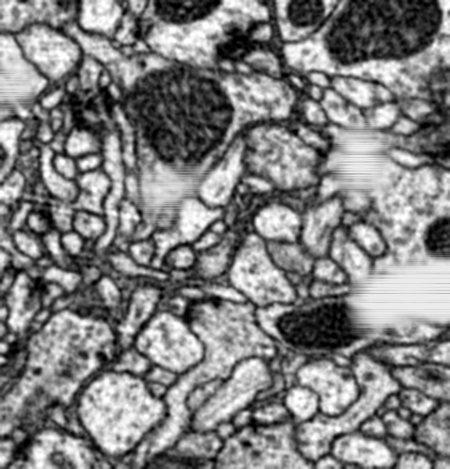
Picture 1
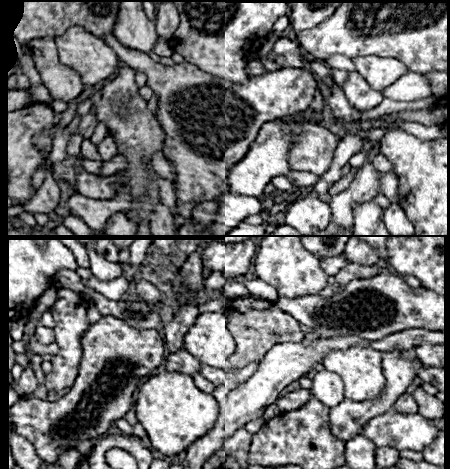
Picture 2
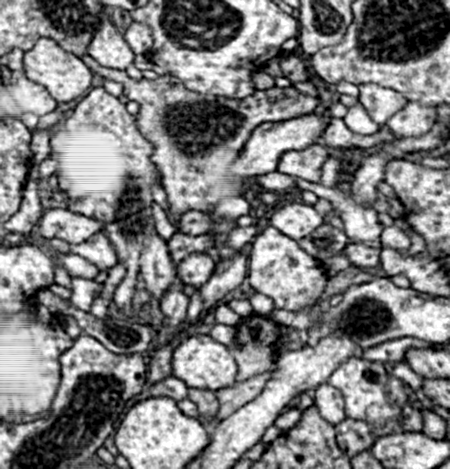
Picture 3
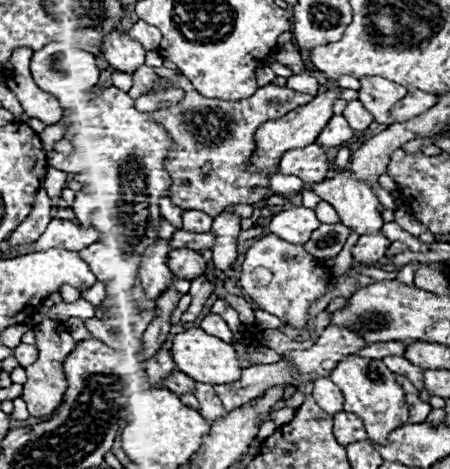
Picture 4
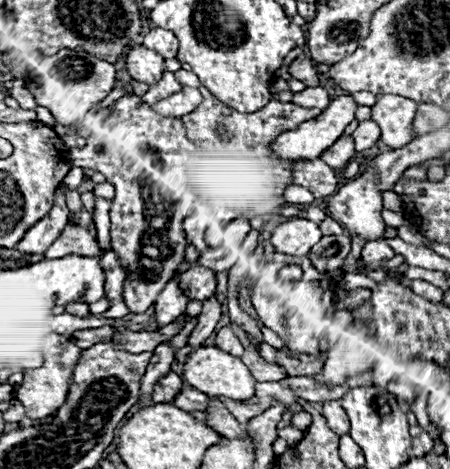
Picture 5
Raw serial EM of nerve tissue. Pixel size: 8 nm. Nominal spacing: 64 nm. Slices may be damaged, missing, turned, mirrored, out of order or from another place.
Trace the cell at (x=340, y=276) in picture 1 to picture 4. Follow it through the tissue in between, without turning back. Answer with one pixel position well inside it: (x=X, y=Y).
(x=370, y=250)

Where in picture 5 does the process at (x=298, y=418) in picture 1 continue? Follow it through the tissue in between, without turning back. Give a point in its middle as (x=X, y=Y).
(x=337, y=419)

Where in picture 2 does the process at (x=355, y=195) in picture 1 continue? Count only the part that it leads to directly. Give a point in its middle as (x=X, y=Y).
(x=389, y=185)

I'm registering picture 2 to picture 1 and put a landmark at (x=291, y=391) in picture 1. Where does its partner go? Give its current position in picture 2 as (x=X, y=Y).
(x=317, y=379)

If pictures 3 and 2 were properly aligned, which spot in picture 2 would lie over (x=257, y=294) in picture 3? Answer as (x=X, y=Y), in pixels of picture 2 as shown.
(x=259, y=285)

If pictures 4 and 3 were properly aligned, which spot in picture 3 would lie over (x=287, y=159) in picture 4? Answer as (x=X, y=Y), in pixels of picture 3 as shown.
(x=286, y=159)

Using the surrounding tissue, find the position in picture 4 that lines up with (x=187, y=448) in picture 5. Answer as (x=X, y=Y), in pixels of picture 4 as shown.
(x=186, y=436)

